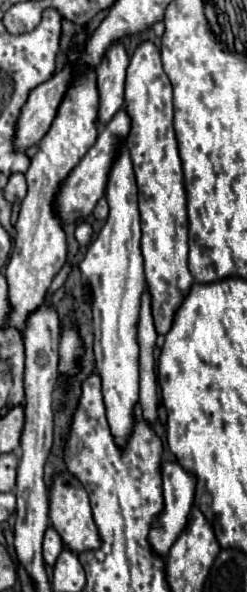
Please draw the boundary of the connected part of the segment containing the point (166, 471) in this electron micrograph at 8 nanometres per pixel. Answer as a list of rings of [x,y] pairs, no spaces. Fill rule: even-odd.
[[[165,463],[161,479],[163,479],[163,509],[159,515],[155,515],[147,541],[153,553],[165,559],[177,535],[181,535],[181,531],[185,529],[187,515],[193,505],[195,479],[179,463]]]

